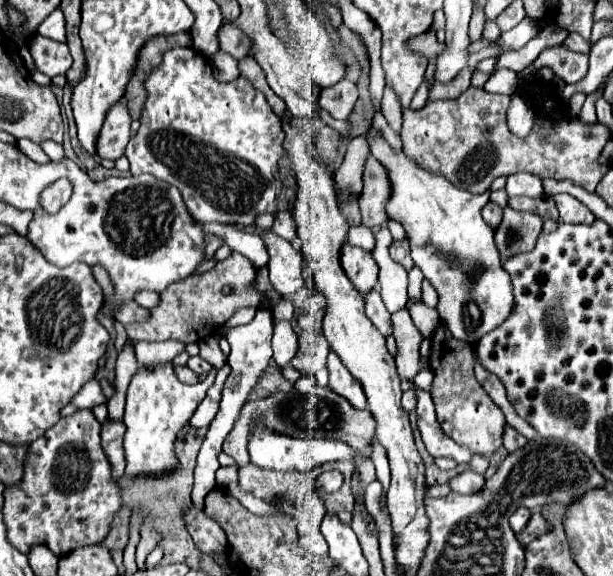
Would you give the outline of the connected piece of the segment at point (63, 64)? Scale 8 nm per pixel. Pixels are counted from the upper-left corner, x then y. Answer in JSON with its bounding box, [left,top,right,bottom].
[29,35,71,77]

